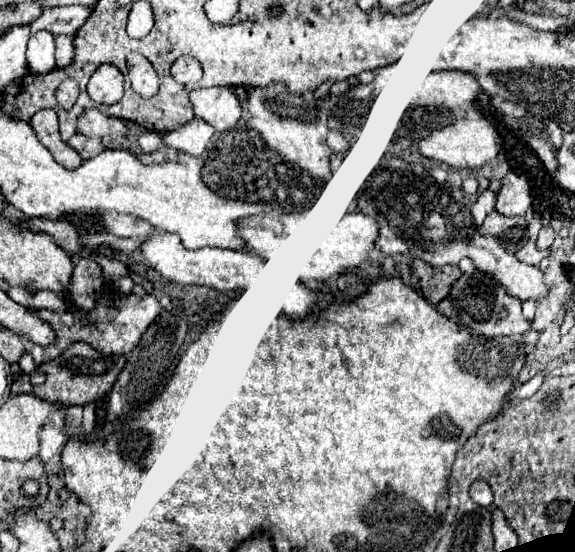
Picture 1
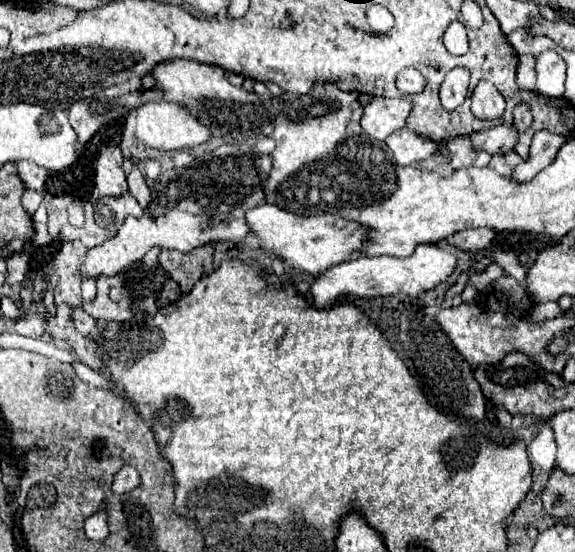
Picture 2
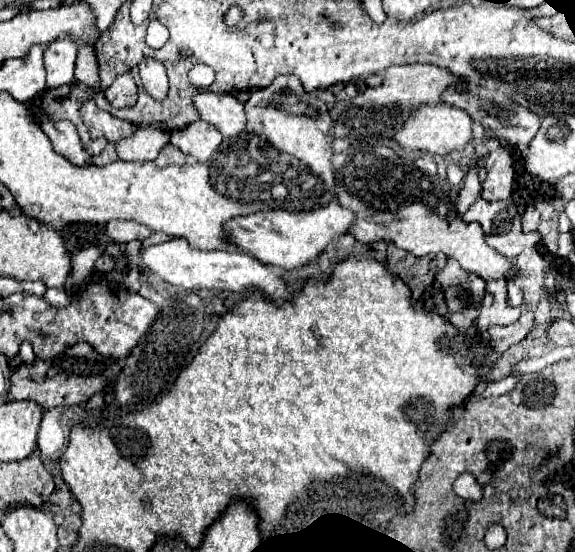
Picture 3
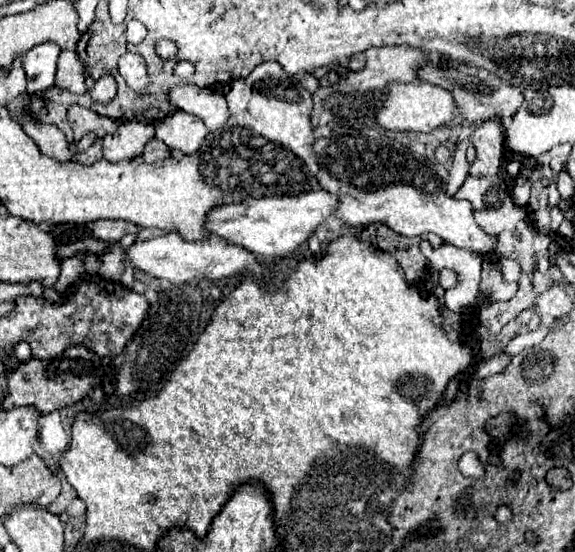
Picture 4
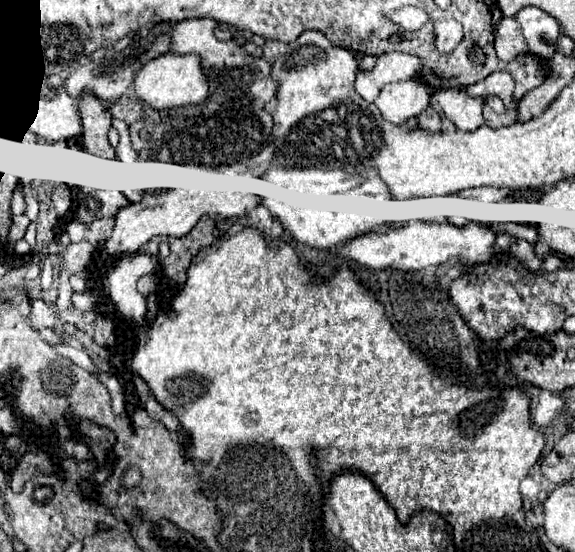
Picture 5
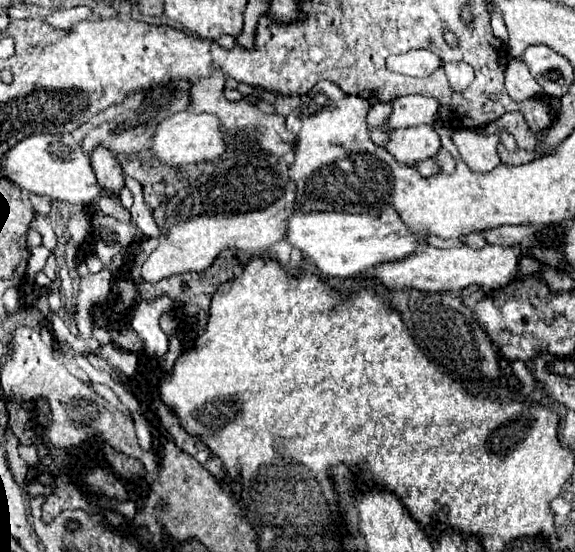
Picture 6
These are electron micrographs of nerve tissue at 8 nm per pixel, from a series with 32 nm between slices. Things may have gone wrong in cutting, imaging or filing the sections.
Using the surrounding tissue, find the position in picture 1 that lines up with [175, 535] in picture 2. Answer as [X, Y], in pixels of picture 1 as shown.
[431, 548]

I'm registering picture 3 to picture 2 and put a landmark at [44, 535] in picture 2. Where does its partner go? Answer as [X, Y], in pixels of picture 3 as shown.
[547, 545]

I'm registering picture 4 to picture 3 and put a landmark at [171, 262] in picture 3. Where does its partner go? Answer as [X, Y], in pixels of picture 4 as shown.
[163, 257]

